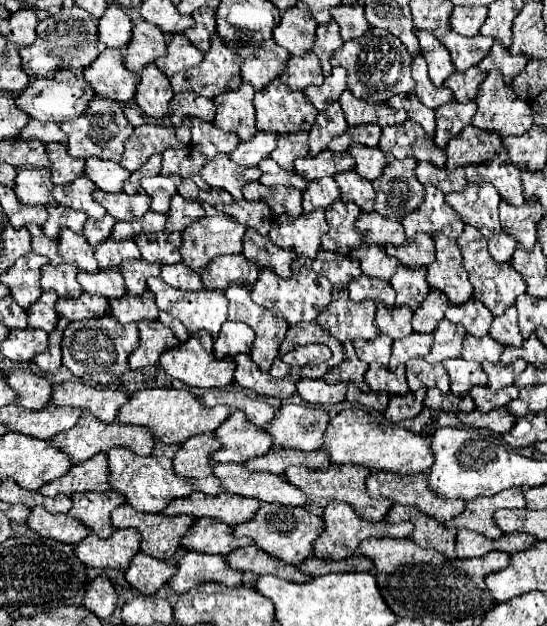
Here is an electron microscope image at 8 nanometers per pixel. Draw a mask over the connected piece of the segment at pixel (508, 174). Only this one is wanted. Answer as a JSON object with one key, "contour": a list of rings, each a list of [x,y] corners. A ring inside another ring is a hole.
{"contour":[[[499,148],[499,152],[485,164],[471,164],[465,168],[469,182],[491,182],[501,198],[507,202],[521,206],[525,202],[523,198],[523,182],[521,182],[521,170],[517,164],[509,162],[507,148]]]}

